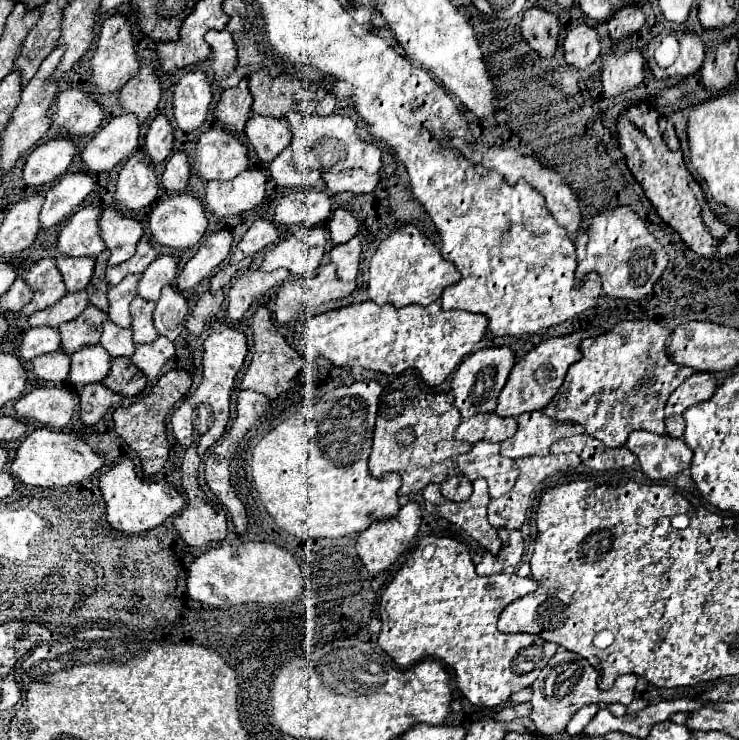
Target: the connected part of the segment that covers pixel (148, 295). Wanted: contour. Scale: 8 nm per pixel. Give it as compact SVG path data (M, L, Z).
M166 254L166 256L160 256L158 260L154 260L142 274L142 280L138 284L138 296L146 298L150 302L156 302L160 298L160 290L176 278L178 262L180 262L180 258L172 256L172 254Z

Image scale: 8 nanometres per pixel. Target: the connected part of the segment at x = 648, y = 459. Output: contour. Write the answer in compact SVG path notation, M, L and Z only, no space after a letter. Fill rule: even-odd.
M632 432L626 442L642 466L642 472L650 480L670 480L690 466L692 450L678 438L658 436L652 432Z

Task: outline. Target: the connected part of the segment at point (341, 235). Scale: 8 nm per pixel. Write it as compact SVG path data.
M338 208L330 220L330 240L334 244L344 244L352 240L358 232L358 220L348 212Z

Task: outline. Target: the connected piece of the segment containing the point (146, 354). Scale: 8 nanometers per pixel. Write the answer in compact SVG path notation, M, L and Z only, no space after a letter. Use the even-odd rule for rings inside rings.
M160 336L152 344L136 346L132 362L148 376L150 382L156 382L162 372L162 366L170 360L172 354L174 354L172 340L168 340L166 336Z

